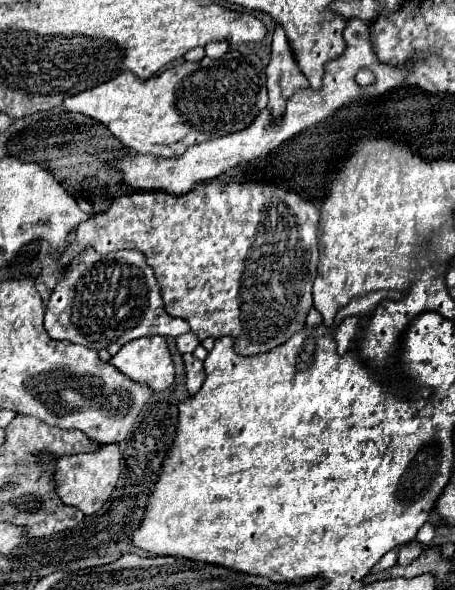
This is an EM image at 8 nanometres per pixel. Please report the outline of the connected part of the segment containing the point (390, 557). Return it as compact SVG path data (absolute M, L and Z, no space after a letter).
M396 547L391 551L387 552L378 563L376 563L371 569L371 573L378 573L391 568L396 565L398 559L398 552L401 547Z

